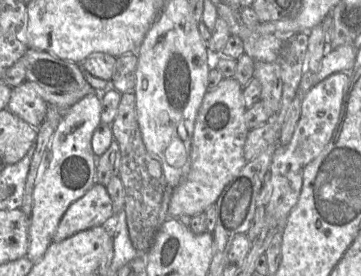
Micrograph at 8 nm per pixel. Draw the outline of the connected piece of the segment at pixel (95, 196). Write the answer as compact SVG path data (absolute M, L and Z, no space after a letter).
M95 183L84 196L73 202L68 207L58 224L56 232L54 233L53 241L60 242L78 232L88 230L96 226L102 226L112 215L112 201L105 186Z

